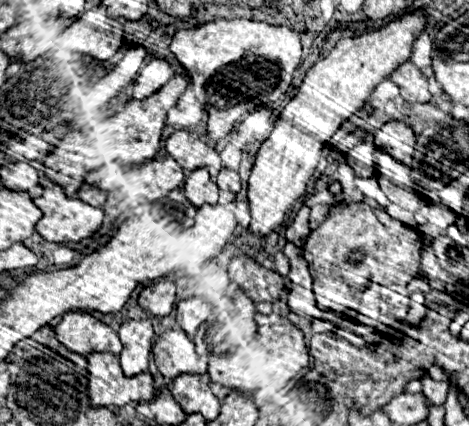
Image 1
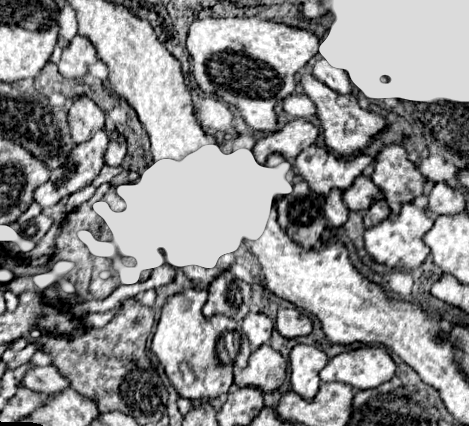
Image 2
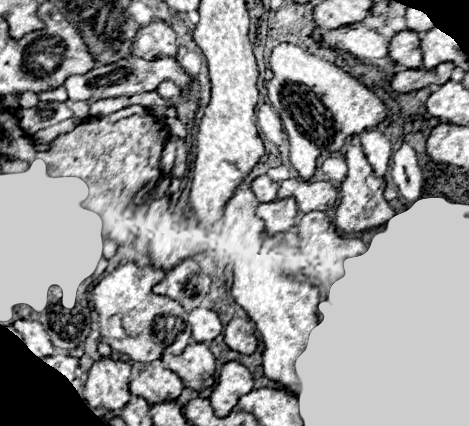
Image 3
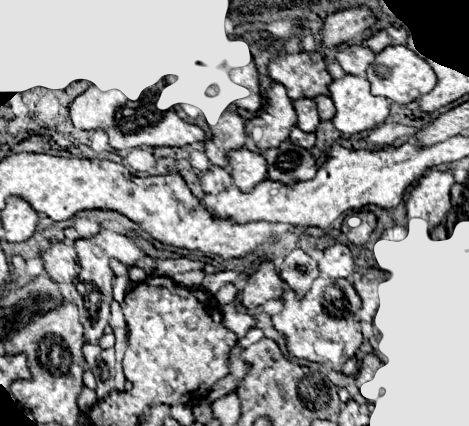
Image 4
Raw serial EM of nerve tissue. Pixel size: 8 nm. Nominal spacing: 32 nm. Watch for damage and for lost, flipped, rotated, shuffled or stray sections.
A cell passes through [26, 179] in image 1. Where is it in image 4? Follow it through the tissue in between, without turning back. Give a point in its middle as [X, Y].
[354, 60]

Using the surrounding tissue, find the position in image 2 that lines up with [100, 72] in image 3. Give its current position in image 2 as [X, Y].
[59, 171]

